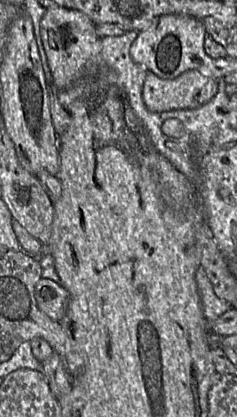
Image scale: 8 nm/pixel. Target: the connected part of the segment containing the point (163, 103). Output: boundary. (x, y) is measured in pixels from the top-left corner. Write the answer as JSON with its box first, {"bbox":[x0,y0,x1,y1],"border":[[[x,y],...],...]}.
{"bbox":[142,70,219,112],"border":[[[188,70],[174,79],[161,79],[147,72],[142,88],[145,106],[152,112],[195,109],[210,101],[219,90],[219,81]]]}

